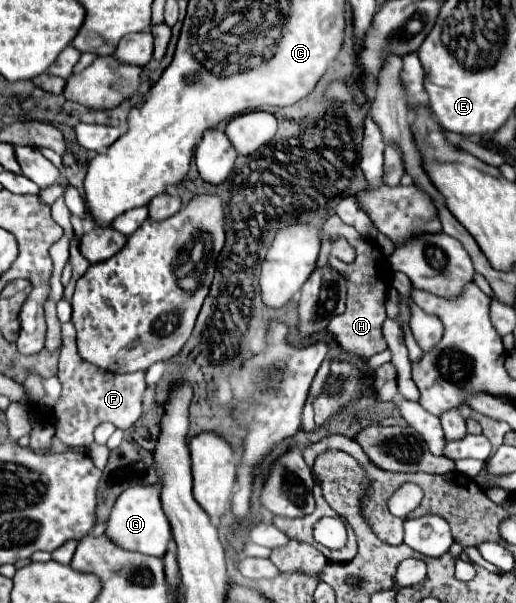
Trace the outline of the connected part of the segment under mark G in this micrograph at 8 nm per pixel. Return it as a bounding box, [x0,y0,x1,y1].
[104,485,172,557]

